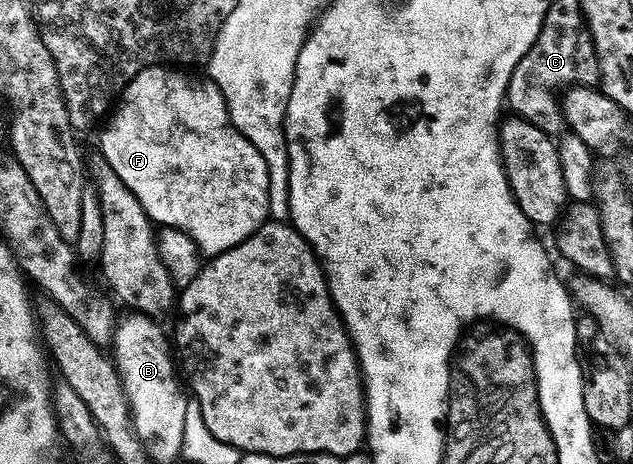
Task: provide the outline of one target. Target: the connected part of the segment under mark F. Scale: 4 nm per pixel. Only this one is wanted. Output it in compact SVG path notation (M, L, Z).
M174 65L140 69L122 91L120 102L105 123L100 153L108 165L116 169L116 177L132 189L136 201L144 205L151 223L188 233L203 256L213 257L240 245L240 241L252 237L252 233L267 222L270 210L264 157L256 153L252 141L235 129L224 97L213 79L201 79L198 73Z

